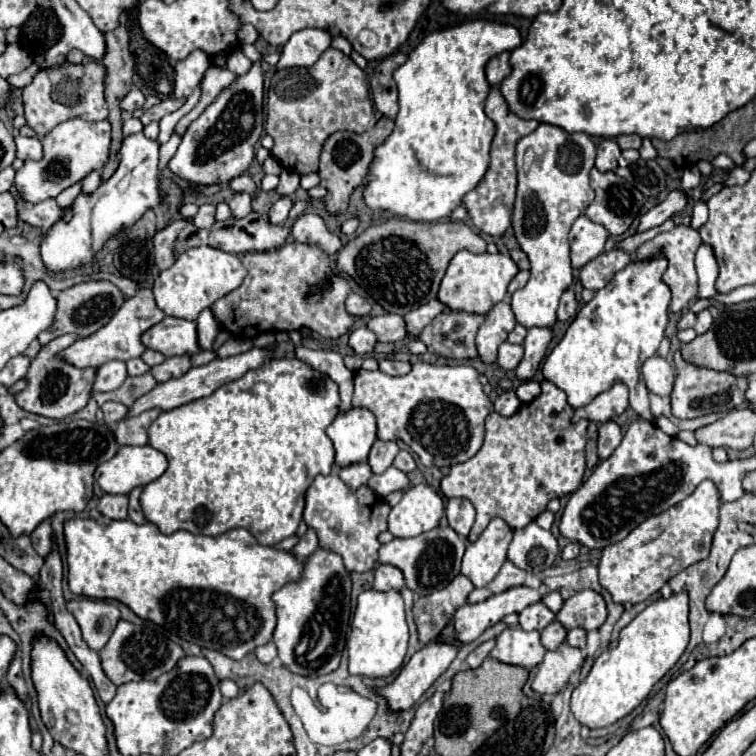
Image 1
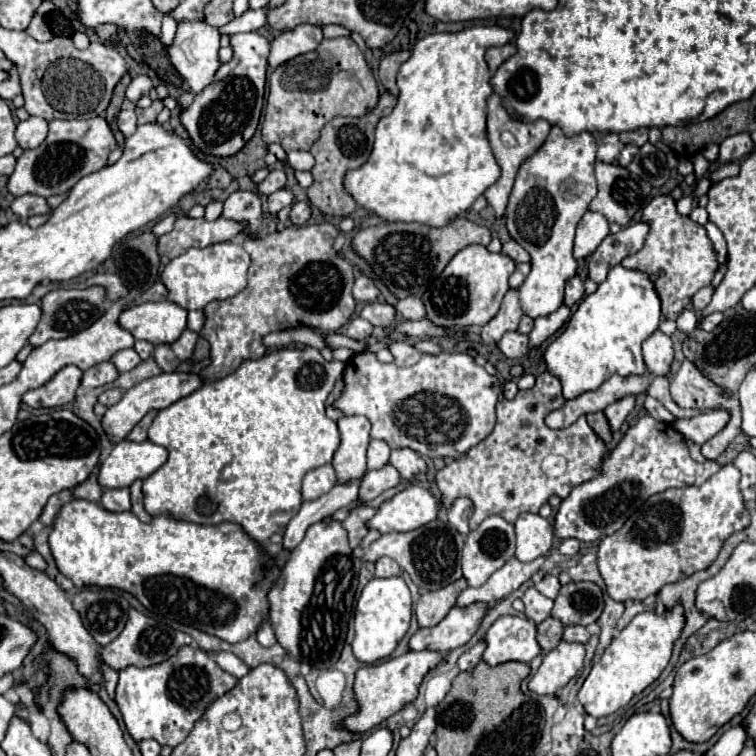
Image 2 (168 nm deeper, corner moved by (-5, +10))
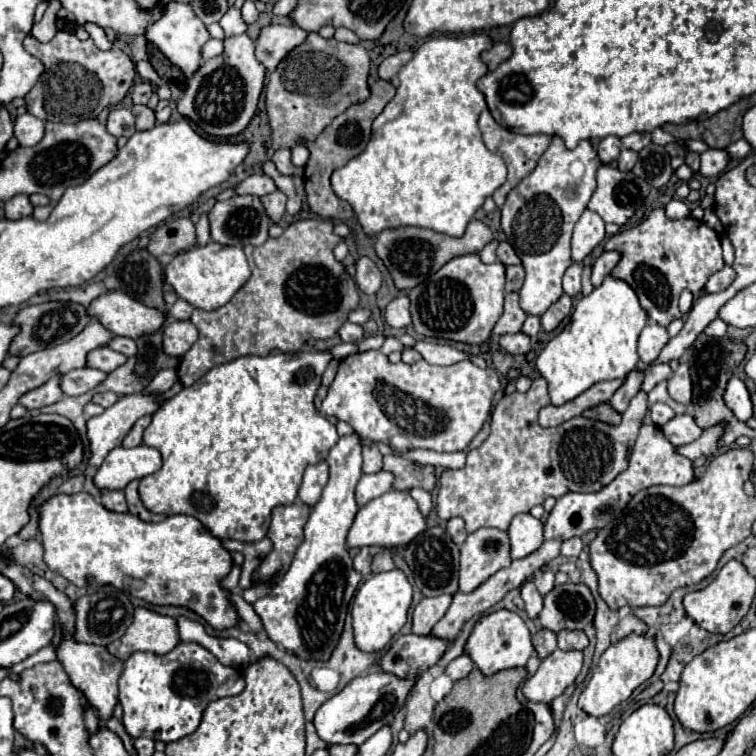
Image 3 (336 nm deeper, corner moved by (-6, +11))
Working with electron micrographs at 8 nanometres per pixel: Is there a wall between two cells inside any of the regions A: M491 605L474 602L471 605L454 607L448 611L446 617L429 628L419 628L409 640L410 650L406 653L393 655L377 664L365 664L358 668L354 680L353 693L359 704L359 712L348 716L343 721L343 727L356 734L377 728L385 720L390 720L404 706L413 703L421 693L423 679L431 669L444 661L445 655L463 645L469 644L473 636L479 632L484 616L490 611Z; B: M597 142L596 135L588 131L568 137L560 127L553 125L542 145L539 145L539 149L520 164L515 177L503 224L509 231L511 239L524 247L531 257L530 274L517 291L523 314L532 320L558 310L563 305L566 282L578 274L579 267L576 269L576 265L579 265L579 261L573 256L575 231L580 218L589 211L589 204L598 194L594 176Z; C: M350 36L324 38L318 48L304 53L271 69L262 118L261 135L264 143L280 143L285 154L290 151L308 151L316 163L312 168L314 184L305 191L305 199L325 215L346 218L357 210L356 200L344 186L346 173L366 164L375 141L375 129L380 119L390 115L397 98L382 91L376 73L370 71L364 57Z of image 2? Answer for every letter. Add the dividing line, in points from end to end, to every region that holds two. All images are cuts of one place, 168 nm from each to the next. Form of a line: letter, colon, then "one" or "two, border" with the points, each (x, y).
A: two, border (410, 650), (429, 648), (439, 650), (445, 654)
B: one
C: two, border (382, 91), (375, 106), (363, 116), (341, 115), (332, 118), (320, 130), (309, 151)

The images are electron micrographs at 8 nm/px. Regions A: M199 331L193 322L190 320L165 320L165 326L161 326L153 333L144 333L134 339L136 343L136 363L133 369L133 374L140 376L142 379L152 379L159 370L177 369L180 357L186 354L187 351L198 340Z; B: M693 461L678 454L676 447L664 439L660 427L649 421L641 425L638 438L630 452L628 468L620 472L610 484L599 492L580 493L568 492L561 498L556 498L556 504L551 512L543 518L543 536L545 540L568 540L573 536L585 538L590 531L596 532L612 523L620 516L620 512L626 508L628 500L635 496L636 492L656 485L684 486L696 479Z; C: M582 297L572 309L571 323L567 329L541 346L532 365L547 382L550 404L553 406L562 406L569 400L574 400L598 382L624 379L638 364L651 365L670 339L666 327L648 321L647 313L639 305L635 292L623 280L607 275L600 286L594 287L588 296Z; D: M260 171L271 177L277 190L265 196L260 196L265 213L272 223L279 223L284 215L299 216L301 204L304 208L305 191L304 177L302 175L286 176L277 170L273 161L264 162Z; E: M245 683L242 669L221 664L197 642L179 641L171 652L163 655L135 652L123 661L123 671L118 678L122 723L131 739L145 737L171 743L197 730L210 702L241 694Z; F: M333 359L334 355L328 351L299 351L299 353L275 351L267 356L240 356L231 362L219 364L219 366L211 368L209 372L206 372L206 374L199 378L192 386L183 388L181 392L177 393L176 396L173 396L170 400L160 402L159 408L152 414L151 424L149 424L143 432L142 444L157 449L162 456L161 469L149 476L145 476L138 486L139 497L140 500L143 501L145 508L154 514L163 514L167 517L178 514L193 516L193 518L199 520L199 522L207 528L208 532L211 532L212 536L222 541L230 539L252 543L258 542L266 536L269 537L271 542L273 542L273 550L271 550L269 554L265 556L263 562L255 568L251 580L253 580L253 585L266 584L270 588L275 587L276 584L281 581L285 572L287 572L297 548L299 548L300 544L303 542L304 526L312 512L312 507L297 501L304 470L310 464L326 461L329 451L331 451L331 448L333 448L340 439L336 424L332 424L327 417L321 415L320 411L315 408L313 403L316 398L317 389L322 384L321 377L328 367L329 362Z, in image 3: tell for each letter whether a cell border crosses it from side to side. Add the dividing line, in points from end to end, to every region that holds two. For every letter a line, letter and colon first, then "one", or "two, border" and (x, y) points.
A: two, border (164, 326), (161, 337), (162, 348), (166, 353), (179, 357)
B: one
C: two, border (648, 321), (637, 339), (637, 354), (640, 363)
D: two, border (278, 189), (286, 197), (286, 214)
E: one
F: two, border (297, 501), (277, 505), (271, 511), (266, 535)

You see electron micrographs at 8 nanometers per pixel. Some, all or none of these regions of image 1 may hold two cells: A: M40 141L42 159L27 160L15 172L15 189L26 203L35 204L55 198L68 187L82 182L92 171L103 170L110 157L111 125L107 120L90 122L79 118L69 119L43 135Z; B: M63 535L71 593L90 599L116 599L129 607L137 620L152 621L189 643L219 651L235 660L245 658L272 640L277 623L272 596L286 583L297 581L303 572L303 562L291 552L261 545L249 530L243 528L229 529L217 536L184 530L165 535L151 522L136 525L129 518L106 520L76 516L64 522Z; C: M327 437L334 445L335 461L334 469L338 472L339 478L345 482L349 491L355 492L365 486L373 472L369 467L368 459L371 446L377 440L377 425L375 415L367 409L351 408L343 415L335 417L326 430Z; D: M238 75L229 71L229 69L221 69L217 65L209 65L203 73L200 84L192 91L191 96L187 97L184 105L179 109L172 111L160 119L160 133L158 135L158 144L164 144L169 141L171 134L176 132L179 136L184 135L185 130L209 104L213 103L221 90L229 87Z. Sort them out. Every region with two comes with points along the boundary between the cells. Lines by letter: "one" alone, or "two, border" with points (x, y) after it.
A: one
B: one
C: two, border (365, 460), (343, 466), (337, 471)
D: two, border (199, 85), (200, 92), (197, 102), (176, 123), (175, 131)

